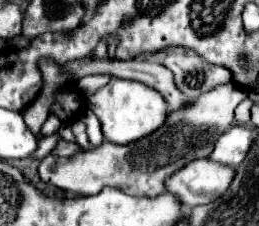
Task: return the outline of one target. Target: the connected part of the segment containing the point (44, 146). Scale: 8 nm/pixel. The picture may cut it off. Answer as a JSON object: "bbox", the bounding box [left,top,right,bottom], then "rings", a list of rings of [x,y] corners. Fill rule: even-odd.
{"bbox":[33,133,61,161],"rings":[[[55,133],[55,135],[51,135],[51,137],[43,137],[43,139],[39,141],[39,147],[37,147],[37,151],[33,153],[33,159],[41,161],[41,159],[43,159],[47,153],[51,153],[51,151],[55,149],[57,141],[61,141],[61,135],[59,135],[59,133]]]}

